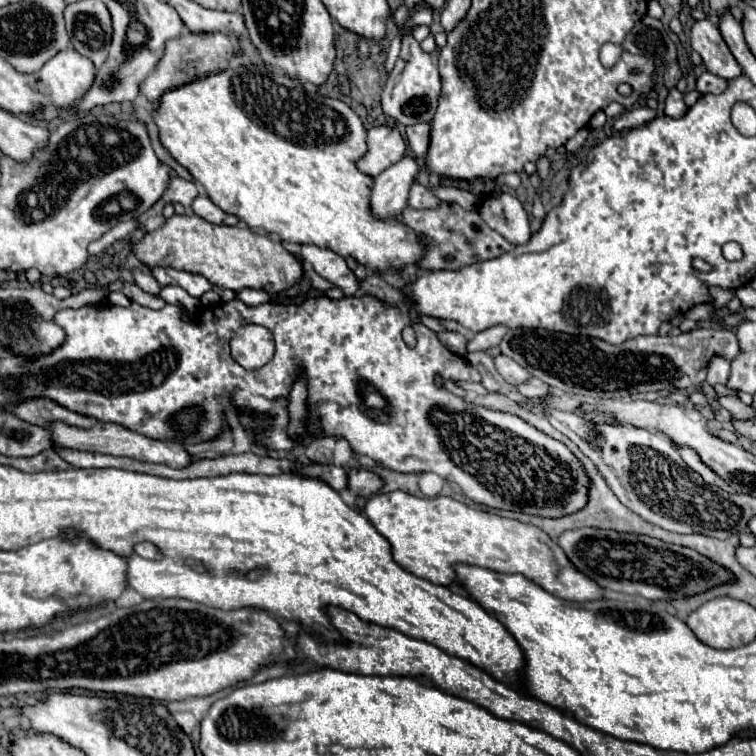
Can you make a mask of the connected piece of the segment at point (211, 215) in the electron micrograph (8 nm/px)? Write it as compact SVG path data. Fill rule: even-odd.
M198 197L194 203L192 203L192 211L196 215L200 215L202 219L214 223L214 225L238 225L240 219L230 215L230 213L224 213L220 207L216 207L208 197Z

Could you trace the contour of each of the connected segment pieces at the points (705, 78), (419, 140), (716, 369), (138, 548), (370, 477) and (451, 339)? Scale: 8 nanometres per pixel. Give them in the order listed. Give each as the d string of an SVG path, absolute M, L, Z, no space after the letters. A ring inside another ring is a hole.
M708 71L702 73L702 75L696 79L696 91L702 93L702 95L706 95L706 93L718 95L718 93L722 93L724 89L726 89L726 79L716 77L716 75L708 73Z
M418 123L412 127L406 127L406 141L410 151L424 159L426 151L428 151L428 139L430 139L430 125L428 123Z
M714 355L712 361L708 363L708 379L706 381L710 385L714 385L714 383L722 383L724 385L728 375L730 375L730 361L724 359L722 355Z
M150 541L136 543L136 545L134 545L134 553L140 555L140 557L144 557L144 559L160 559L160 557L162 557L160 551L156 549L156 545L150 543Z
M348 469L348 489L362 497L372 497L384 487L380 475L366 469Z
M442 331L438 333L440 341L444 347L452 349L452 353L464 357L466 355L466 337L462 333L452 333L452 331Z

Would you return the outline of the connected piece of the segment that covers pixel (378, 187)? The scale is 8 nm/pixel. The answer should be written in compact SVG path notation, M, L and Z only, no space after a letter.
M406 155L374 179L370 195L370 211L376 219L394 219L408 207L408 189L418 173L416 161Z

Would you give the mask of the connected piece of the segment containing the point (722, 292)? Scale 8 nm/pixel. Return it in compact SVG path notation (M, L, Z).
M712 287L712 289L710 289L710 295L712 295L712 301L710 304L715 308L722 308L734 297L734 291L732 291L732 289Z

